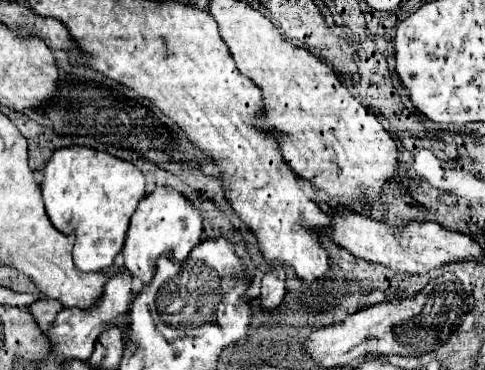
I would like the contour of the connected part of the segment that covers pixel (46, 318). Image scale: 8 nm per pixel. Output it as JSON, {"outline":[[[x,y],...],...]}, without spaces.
{"outline":[[[38,299],[30,305],[30,311],[36,317],[42,331],[48,331],[52,327],[56,315],[62,309],[64,309],[64,305],[60,305],[60,301],[56,301],[56,299]]]}

